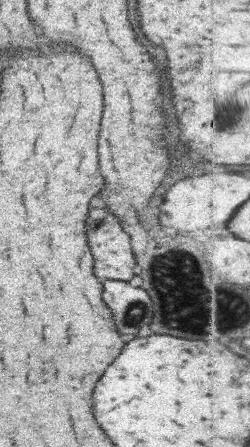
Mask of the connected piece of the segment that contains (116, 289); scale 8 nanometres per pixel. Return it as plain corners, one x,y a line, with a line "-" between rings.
104,281
102,303
110,309
114,329
130,341
142,325
149,325
152,317
152,301
142,288
131,287
127,282

